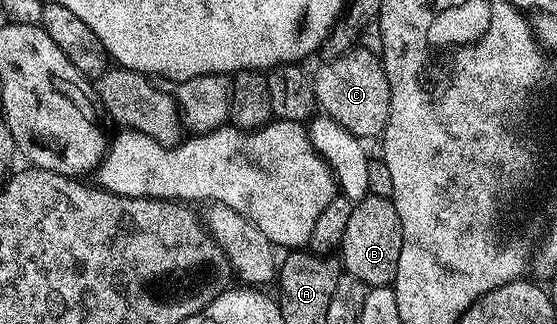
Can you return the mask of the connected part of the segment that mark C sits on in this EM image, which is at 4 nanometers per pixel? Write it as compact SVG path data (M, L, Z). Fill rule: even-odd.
M357 47L348 53L343 53L342 56L334 59L331 63L324 63L321 66L321 69L314 73L312 82L316 92L317 106L356 138L379 138L384 132L390 115L390 83L386 79L383 60L377 54L375 57L370 50Z

